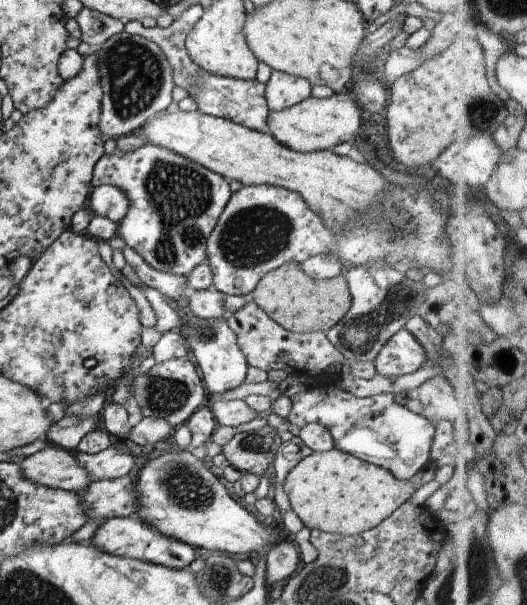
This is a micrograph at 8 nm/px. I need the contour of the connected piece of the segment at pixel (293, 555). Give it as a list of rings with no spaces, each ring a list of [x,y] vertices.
[[[281,540],[266,554],[266,583],[278,584],[278,581],[292,577],[298,569],[300,558],[298,551],[290,541]]]

